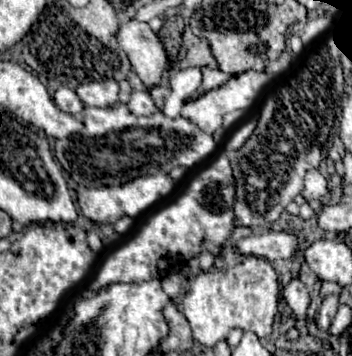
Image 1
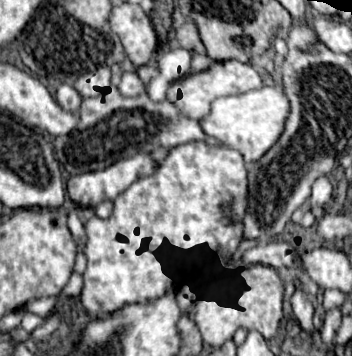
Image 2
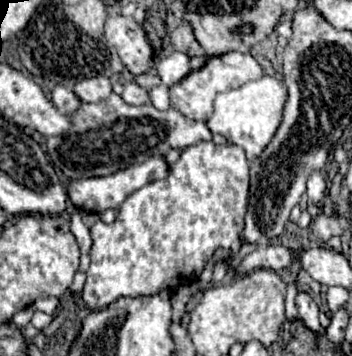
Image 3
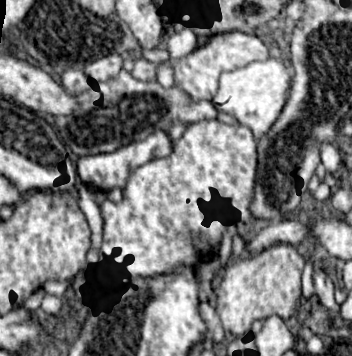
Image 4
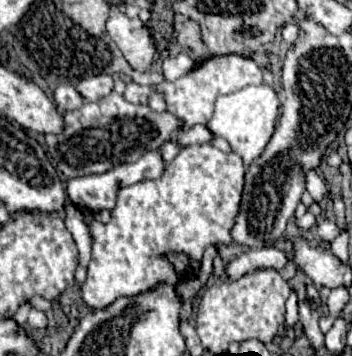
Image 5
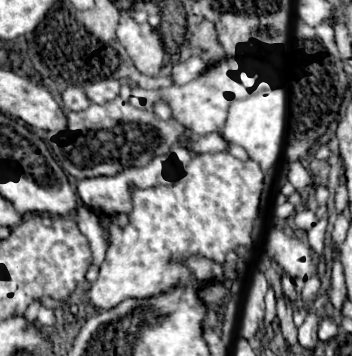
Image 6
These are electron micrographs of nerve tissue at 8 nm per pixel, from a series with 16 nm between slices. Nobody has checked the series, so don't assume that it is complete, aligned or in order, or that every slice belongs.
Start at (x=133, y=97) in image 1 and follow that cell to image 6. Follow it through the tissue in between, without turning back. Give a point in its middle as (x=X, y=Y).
(x=201, y=105)

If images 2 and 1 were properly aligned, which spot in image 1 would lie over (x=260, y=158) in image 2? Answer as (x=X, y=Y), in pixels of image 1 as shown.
(x=242, y=147)

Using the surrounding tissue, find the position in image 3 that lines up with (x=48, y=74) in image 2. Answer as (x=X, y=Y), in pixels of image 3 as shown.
(x=44, y=74)

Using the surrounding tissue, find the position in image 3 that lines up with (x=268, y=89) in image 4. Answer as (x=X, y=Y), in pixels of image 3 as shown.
(x=262, y=109)

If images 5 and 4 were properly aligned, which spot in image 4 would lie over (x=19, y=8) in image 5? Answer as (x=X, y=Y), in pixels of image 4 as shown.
(x=25, y=1)

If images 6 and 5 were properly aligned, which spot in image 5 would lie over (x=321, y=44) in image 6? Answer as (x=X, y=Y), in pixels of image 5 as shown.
(x=341, y=52)

